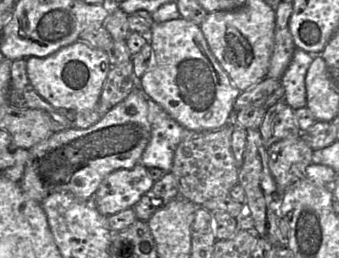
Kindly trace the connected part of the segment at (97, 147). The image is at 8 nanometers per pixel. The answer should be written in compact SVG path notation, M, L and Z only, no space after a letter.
M137 85L122 102L109 109L94 125L84 129L71 127L53 132L48 138L29 148L25 171L18 182L21 189L29 198L40 204L48 195L56 192L69 193L82 201L93 198L107 175L118 169L130 169L139 163L151 138L147 101L148 98Z

